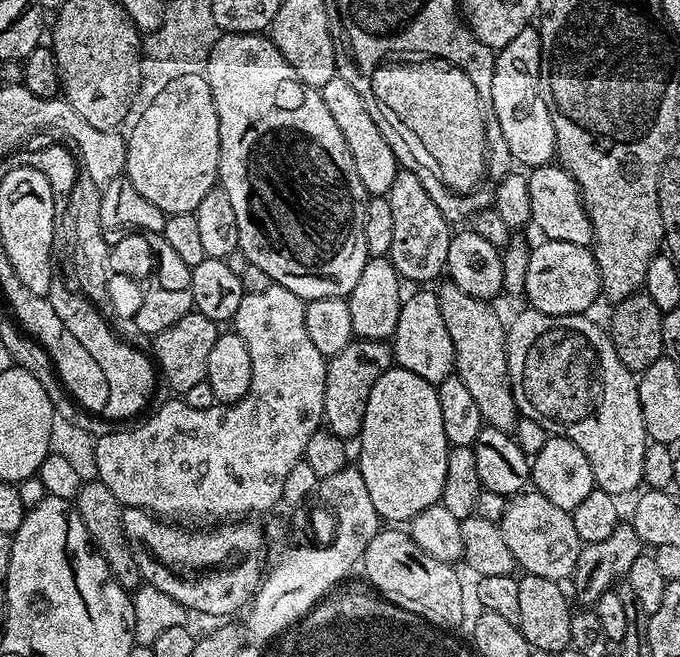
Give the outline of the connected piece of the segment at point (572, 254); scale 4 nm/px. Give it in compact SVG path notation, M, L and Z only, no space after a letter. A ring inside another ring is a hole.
M541 239L539 243L540 245L535 245L532 248L530 267L526 269L524 296L527 303L534 310L551 316L579 316L587 313L589 311L587 308L596 299L600 300L602 296L599 267L593 256L593 249L591 247L574 246L574 242L558 242L557 240Z

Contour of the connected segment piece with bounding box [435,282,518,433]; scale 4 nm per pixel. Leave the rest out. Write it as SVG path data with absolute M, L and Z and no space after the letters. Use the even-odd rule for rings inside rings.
M444 282L441 288L435 289L435 293L438 306L442 310L442 318L446 322L446 330L450 333L450 342L454 342L455 375L459 376L460 381L466 385L466 391L474 397L481 421L489 428L511 433L515 429L518 413L512 397L510 374L506 366L506 342L504 341L506 325L498 320L489 301L476 300L470 294L466 294L466 290L458 290L458 286L454 286L451 282Z

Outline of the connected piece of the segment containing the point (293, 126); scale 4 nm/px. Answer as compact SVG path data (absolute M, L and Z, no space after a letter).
M229 32L221 35L212 48L206 75L214 98L214 106L218 110L218 134L220 135L218 184L226 190L226 194L230 194L230 203L234 205L234 214L238 217L239 251L246 254L249 264L263 269L274 284L298 294L305 302L314 298L334 298L335 296L346 298L354 290L358 278L362 278L362 270L370 259L366 250L366 234L364 233L366 193L358 178L358 170L354 170L354 158L350 158L350 146L346 146L346 138L342 138L342 130L338 130L334 117L330 115L330 110L326 110L326 102L322 102L317 89L297 80L294 66L290 66L290 62L282 58L278 46L274 46L272 39L264 34Z

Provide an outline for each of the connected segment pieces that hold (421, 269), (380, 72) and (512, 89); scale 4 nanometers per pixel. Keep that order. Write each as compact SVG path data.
M397 172L387 197L390 211L394 213L394 239L390 241L388 256L401 281L432 280L439 272L441 275L448 267L448 251L454 235L453 229L448 229L450 222L442 210L434 206L430 194L412 172Z
M416 58L413 60L416 60L413 62L413 64L392 64L396 62L385 62L381 64L379 68L374 70L374 74L372 75L372 92L375 94L377 102L379 102L383 108L388 109L388 111L392 113L396 123L400 125L401 129L403 129L403 131L407 133L407 135L411 137L413 141L415 141L414 139L417 140L415 143L422 149L423 155L427 157L427 159L434 165L437 173L442 179L442 182L447 185L449 189L458 194L469 193L479 185L477 183L479 182L480 178L483 179L488 167L486 130L484 129L485 108L478 102L478 90L474 86L474 82L470 82L470 78L458 66L448 64L445 62L445 60L438 60L435 58Z
M529 26L518 34L504 48L496 52L494 62L494 90L492 91L492 109L502 125L502 134L510 146L510 154L517 165L525 169L541 168L556 155L556 139L554 138L554 122L550 122L550 114L546 110L546 102L540 96L540 33Z

